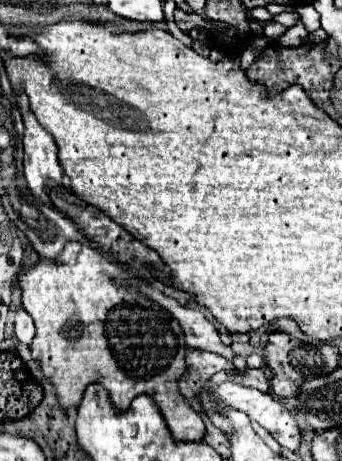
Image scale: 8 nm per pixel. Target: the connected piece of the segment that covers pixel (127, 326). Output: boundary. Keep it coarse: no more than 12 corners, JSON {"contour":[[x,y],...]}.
{"contour":[[94,247],[20,275],[30,345],[62,409],[106,387],[204,421],[176,385],[178,321]]}

